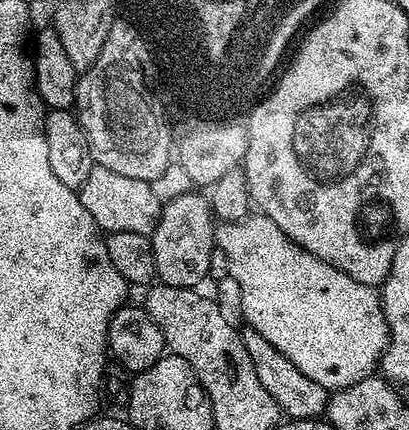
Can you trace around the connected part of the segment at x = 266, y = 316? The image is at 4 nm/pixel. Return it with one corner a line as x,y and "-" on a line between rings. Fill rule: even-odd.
261,212
251,213
249,217
240,222
222,222
216,230
216,244
228,256
229,277
238,285
238,294
242,297
242,314
250,321
247,322
249,329
260,332
260,336
264,336
264,340
268,340
268,344
272,344
277,350
284,352
284,356
288,356
288,360
292,360
292,364
296,364
296,368
300,368
300,372
304,372
304,376
308,376
308,380
316,380
316,384
327,388
338,388
351,386
359,378
368,378
375,373
376,354
373,354
366,346
382,348
385,347
388,341
386,317
382,311
382,300
379,291
375,287
360,284
356,280
352,280
344,272
340,272
335,266
329,266
324,260
312,256
308,251
297,246
272,219

